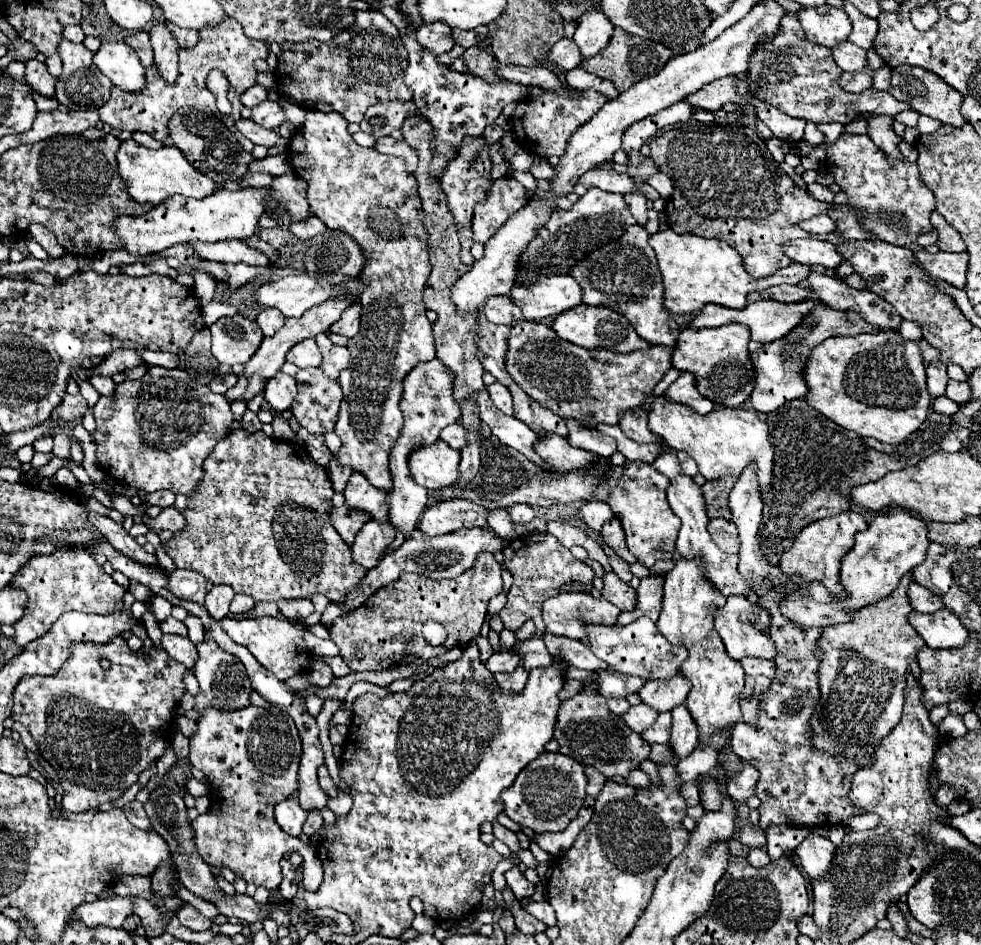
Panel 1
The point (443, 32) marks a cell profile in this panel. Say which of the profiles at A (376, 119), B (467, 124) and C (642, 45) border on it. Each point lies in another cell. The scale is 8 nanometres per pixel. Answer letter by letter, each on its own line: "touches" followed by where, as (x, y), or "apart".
A: apart
B: touches (422, 45)
C: apart

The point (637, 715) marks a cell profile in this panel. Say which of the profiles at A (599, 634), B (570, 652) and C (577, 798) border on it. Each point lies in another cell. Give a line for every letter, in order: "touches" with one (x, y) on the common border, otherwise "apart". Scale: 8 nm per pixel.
A: apart
B: apart
C: apart

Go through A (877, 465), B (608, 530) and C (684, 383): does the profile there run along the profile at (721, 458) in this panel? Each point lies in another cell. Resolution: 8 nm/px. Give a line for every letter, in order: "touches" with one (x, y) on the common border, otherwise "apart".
A: touches (773, 456)
B: apart
C: touches (687, 406)

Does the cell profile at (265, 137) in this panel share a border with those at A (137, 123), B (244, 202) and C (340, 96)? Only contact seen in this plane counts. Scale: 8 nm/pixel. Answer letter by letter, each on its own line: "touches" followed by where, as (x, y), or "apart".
A: touches (236, 123)
B: apart
C: apart

